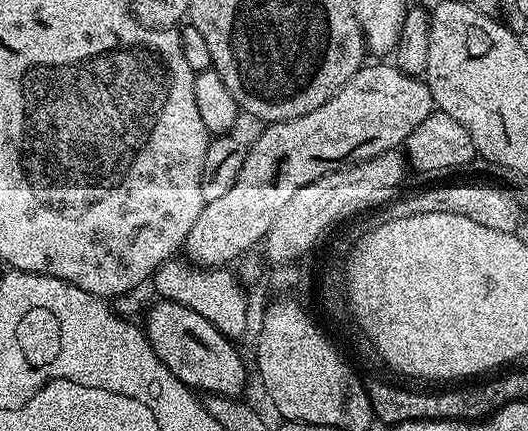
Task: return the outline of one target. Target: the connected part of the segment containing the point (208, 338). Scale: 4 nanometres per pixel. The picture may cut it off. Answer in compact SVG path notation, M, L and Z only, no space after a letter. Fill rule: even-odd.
M156 300L152 309L145 313L147 341L153 347L157 359L181 379L191 390L203 395L226 395L242 398L247 385L247 365L243 357L234 349L232 338L225 336L205 315L197 315L181 303Z

